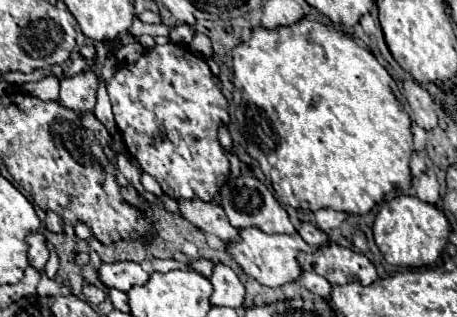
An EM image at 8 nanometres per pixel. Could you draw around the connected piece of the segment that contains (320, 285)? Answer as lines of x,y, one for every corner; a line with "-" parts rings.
302,272
302,274
296,278
296,282
298,282
300,286
304,286
306,290
310,290
310,292
314,292
314,294
322,296
322,298
330,298
332,284
330,284
326,278
318,276
318,274
312,274
312,272

